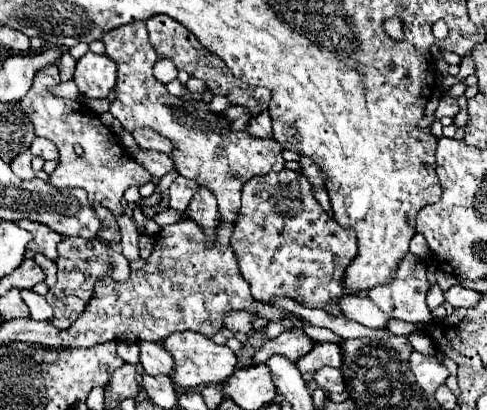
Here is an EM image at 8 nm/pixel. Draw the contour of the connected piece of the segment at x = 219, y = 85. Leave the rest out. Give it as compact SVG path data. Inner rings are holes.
M153 16L147 20L147 30L149 30L149 40L155 46L159 58L167 58L177 66L177 70L185 70L189 76L201 78L213 90L213 94L229 96L229 100L233 104L247 106L253 114L259 114L269 106L271 92L267 88L243 88L239 84L239 80L231 74L231 70L225 66L225 62L221 58L217 58L215 54L211 54L209 50L205 50L201 46L201 42L183 24L175 22L169 16Z

